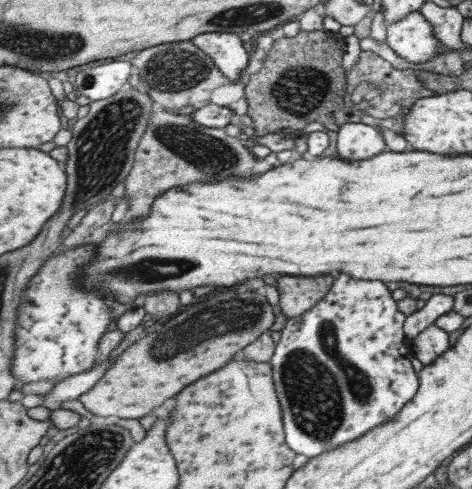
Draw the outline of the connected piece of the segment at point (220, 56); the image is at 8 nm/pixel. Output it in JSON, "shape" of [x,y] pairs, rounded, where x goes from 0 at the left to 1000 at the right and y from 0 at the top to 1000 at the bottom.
{"shape":[[[424,70],[407,86],[451,123],[453,135],[487,168],[521,139],[525,112],[502,70]]]}

